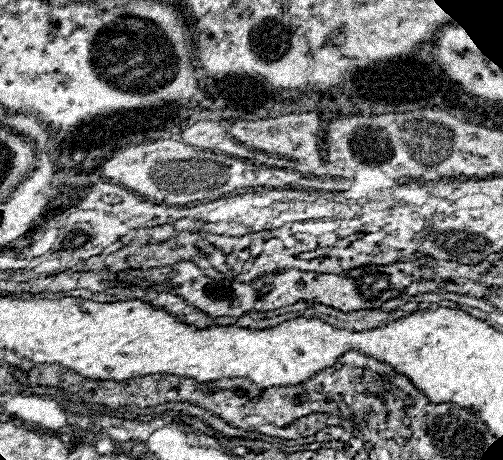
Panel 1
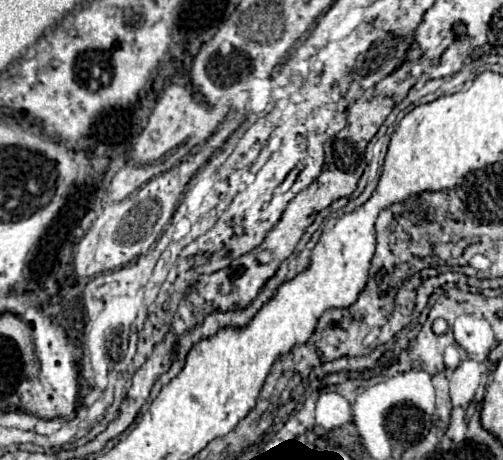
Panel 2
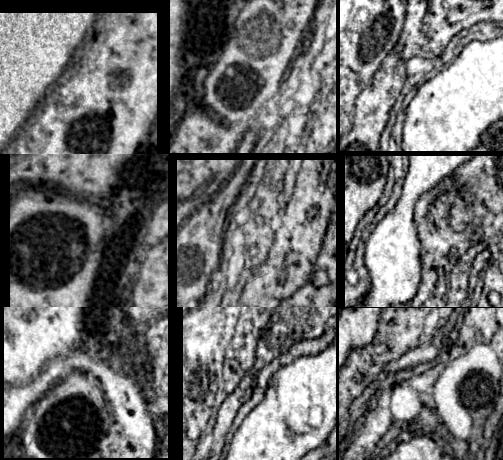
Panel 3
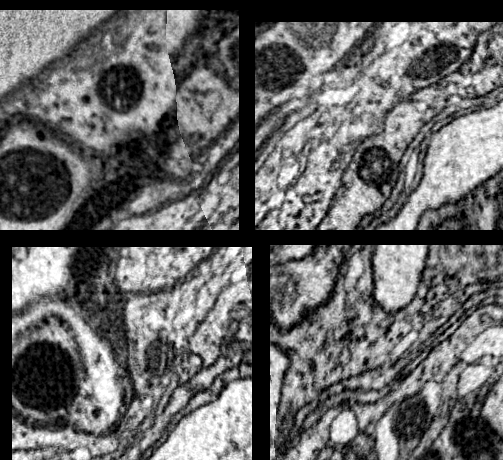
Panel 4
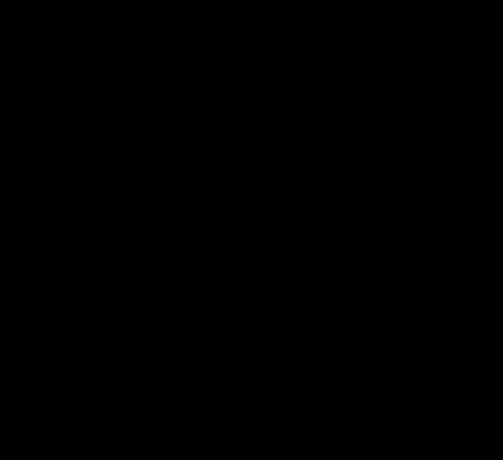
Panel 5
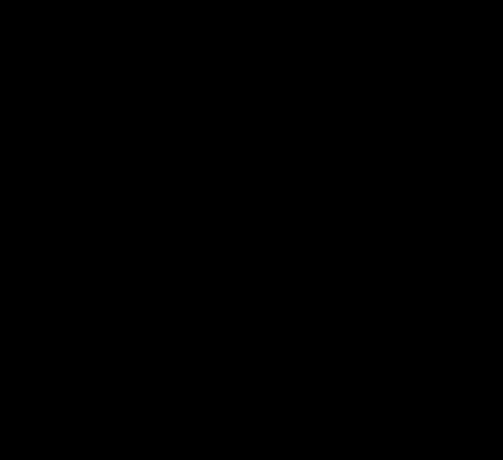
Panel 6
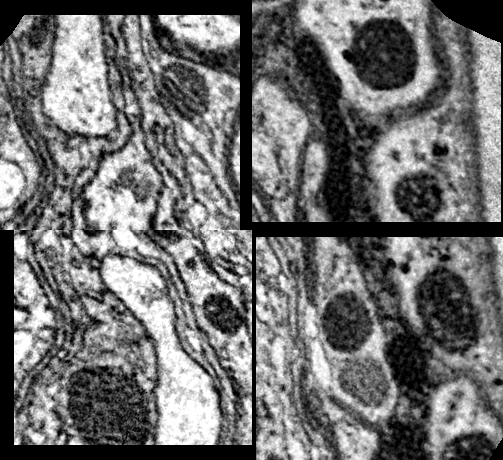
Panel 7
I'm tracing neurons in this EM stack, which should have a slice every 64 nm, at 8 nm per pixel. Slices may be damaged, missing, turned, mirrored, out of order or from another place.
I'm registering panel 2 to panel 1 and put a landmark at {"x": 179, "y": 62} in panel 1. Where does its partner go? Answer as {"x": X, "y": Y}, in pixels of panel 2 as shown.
{"x": 47, "y": 153}

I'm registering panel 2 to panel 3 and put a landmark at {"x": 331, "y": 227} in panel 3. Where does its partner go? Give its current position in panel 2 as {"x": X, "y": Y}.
{"x": 298, "y": 204}

